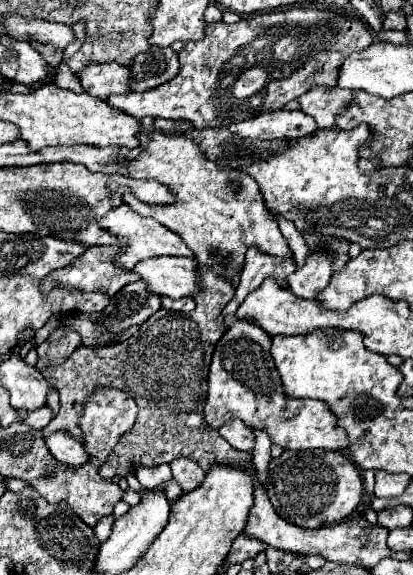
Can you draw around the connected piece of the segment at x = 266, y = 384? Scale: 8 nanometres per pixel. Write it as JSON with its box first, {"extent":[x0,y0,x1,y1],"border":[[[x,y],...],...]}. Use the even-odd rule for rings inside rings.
{"extent":[203,321,351,451],"border":[[[239,321],[225,331],[225,335],[215,345],[213,361],[211,361],[211,367],[209,367],[209,389],[207,389],[207,401],[205,401],[205,407],[203,407],[205,423],[213,429],[219,429],[225,421],[237,417],[245,425],[253,425],[255,429],[267,431],[271,441],[277,443],[277,445],[283,445],[285,449],[345,451],[347,445],[351,445],[351,443],[347,441],[347,435],[343,433],[343,429],[339,429],[335,425],[335,415],[331,413],[331,409],[327,405],[323,405],[323,401],[315,401],[315,399],[307,399],[307,401],[299,399],[297,401],[295,399],[293,409],[287,409],[289,399],[287,399],[287,395],[283,391],[283,385],[279,381],[279,373],[273,365],[273,357],[271,357],[269,349],[271,349],[271,337],[261,327],[257,327],[253,323]]]}

